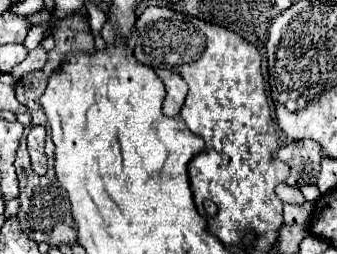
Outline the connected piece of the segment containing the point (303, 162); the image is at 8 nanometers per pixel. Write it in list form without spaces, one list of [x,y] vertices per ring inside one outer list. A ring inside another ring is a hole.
[[[305,139],[288,143],[275,154],[290,167],[290,175],[286,179],[292,187],[302,187],[316,183],[321,169],[321,146],[313,140]]]

